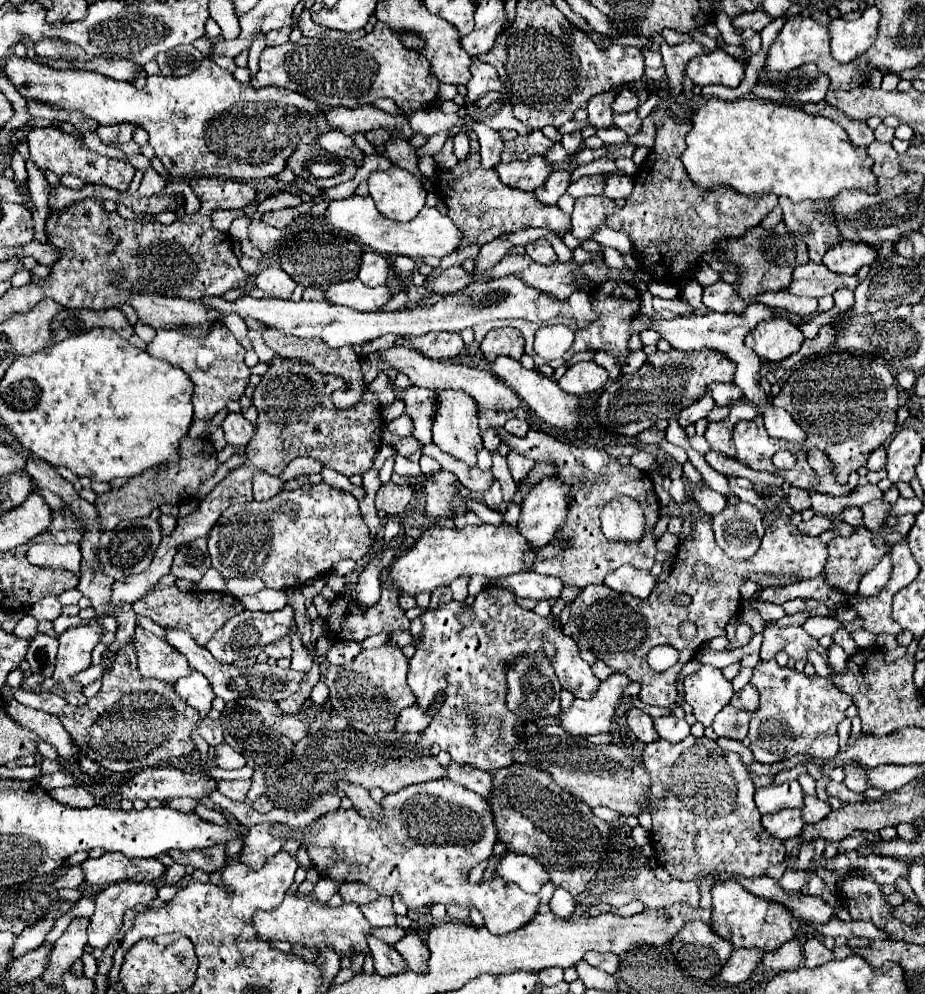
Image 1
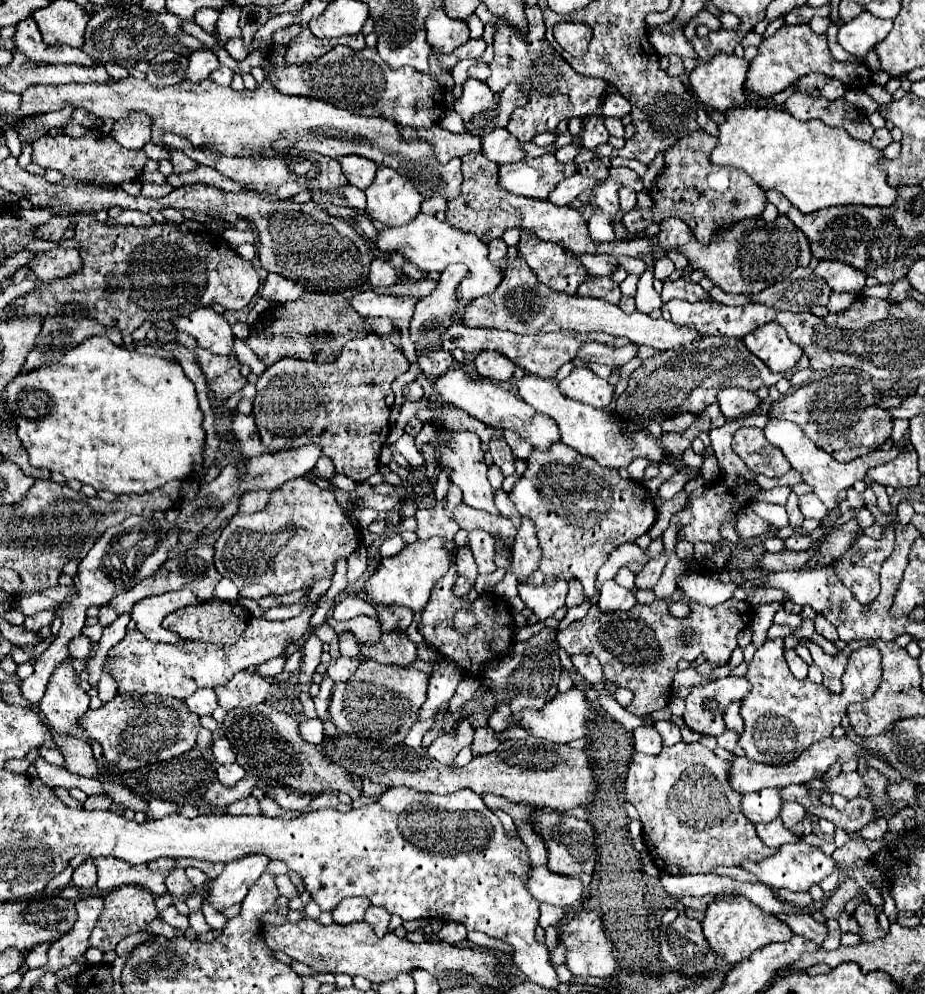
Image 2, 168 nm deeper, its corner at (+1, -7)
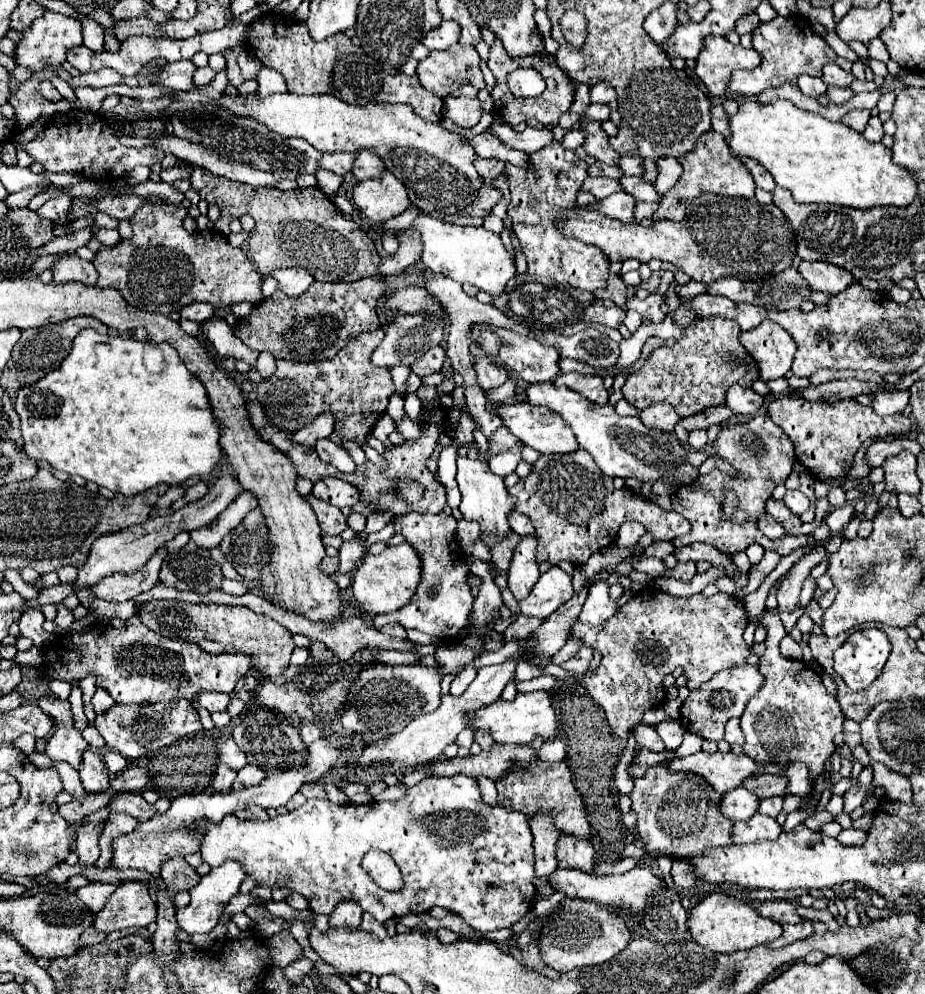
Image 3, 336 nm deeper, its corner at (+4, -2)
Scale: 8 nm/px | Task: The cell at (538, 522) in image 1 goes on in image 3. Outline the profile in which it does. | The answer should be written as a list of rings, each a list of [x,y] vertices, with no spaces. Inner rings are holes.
[[[535,534],[523,536],[515,548],[507,576],[509,576],[509,590],[513,592],[513,596],[517,600],[525,598],[525,594],[529,594],[529,590],[533,588],[533,584],[539,578],[539,566],[535,560],[535,552],[537,552]]]

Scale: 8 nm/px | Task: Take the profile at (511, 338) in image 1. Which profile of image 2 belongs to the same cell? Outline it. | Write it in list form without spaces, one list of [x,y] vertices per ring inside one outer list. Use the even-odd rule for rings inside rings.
[[[484,351],[476,357],[476,371],[480,377],[494,381],[508,381],[514,373],[514,365],[496,351]]]

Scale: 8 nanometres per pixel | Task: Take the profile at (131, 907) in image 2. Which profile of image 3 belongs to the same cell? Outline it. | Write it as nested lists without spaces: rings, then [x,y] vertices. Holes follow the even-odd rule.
[[[121,882],[109,896],[103,910],[95,916],[93,928],[109,934],[125,928],[143,928],[157,916],[157,906],[143,882]]]

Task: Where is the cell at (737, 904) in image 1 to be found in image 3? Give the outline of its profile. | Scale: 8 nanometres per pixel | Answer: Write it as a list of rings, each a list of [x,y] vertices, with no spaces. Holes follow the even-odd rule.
[[[709,894],[705,896],[689,914],[689,932],[697,944],[711,952],[731,954],[737,950],[749,950],[753,946],[771,942],[783,934],[781,924],[775,920],[763,918],[753,904],[745,902],[743,898],[731,896],[731,894]]]

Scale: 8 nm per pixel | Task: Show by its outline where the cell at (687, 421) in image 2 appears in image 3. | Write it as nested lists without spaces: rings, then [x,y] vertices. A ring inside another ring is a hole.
[[[653,404],[653,406],[645,408],[639,418],[645,426],[665,430],[665,432],[671,432],[675,428],[675,424],[679,422],[679,416],[671,404]]]

